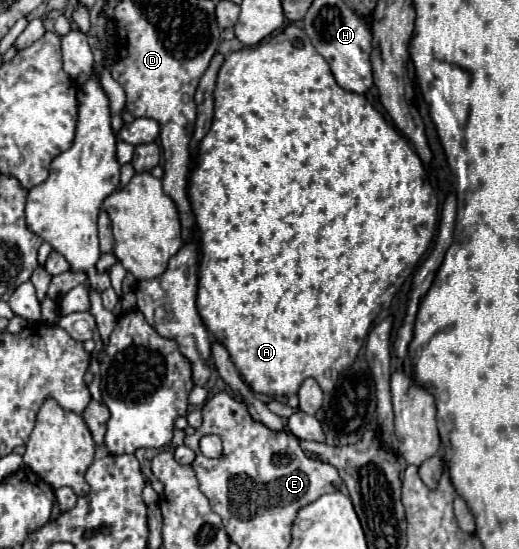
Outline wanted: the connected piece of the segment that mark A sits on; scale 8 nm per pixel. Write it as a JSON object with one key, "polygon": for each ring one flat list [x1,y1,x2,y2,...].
{"polygon":[[297,25,285,27,267,43,227,55,217,73,217,87,213,91,213,97,213,125,199,145,199,157,189,181,191,207,195,223,201,231,203,245,203,263,199,265,197,291,199,315,209,333,227,347,245,383,255,393,289,397,299,391,301,383,307,377,313,377,325,393,333,391,339,371,355,361,375,317,383,309,389,309,405,279,416,270,429,245,432,245,439,218,437,193,427,179,419,155,408,140,363,95,349,93,335,83,327,61,315,51,307,33]]}

